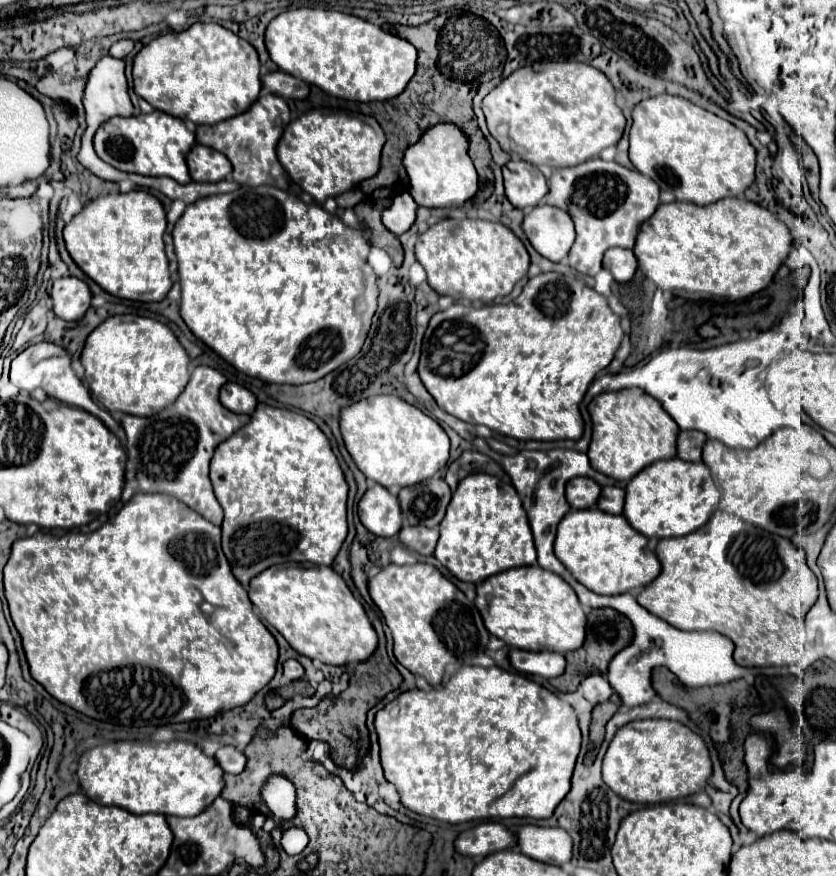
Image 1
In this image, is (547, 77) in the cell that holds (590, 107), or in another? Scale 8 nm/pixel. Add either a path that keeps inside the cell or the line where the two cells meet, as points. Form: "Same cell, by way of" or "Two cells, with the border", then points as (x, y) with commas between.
Same cell, by way of (569, 95)

